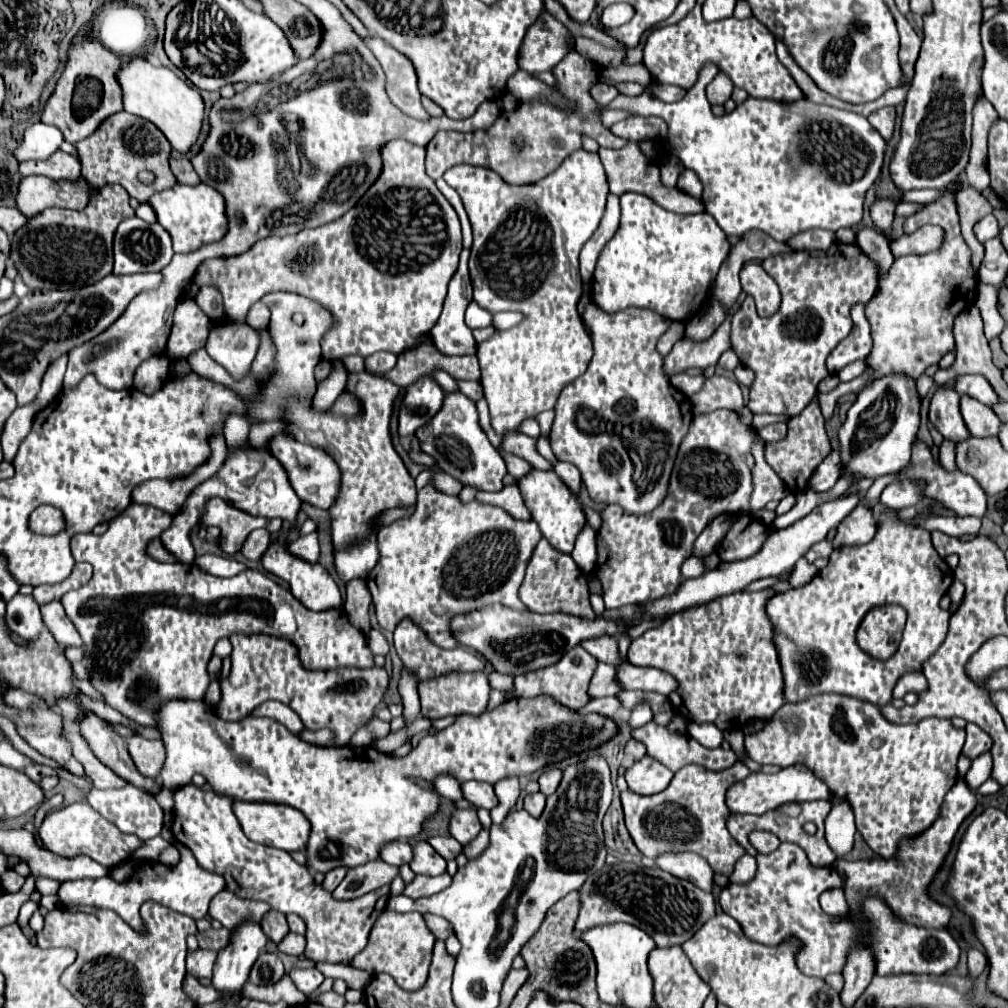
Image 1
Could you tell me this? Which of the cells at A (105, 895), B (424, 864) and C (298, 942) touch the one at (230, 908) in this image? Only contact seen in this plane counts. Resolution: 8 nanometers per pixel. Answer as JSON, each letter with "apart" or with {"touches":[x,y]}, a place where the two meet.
{"A":{"touches":[212,899]},"B":"apart","C":"apart"}

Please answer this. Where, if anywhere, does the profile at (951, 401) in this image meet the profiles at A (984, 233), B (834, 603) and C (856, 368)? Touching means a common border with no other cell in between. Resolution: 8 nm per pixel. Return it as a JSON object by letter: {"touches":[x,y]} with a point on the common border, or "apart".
{"A":"apart","B":"apart","C":"apart"}

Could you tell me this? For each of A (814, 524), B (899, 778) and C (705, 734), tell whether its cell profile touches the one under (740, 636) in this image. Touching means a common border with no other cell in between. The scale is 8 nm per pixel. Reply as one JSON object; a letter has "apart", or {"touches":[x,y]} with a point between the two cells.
{"A":{"touches":[706,603]},"B":{"touches":[776,710]},"C":{"touches":[706,722]}}

